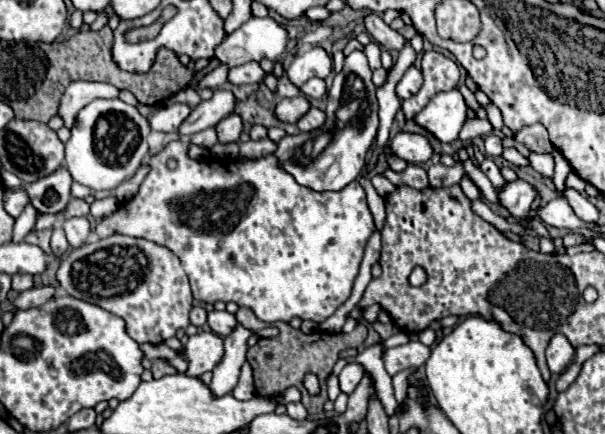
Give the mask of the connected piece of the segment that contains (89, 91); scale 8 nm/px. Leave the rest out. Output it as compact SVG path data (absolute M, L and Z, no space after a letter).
M72 82L66 92L60 98L60 108L58 108L58 116L62 116L64 124L70 128L70 124L74 122L76 114L84 108L84 104L96 100L96 98L116 98L118 90L112 84L104 84L104 82Z

